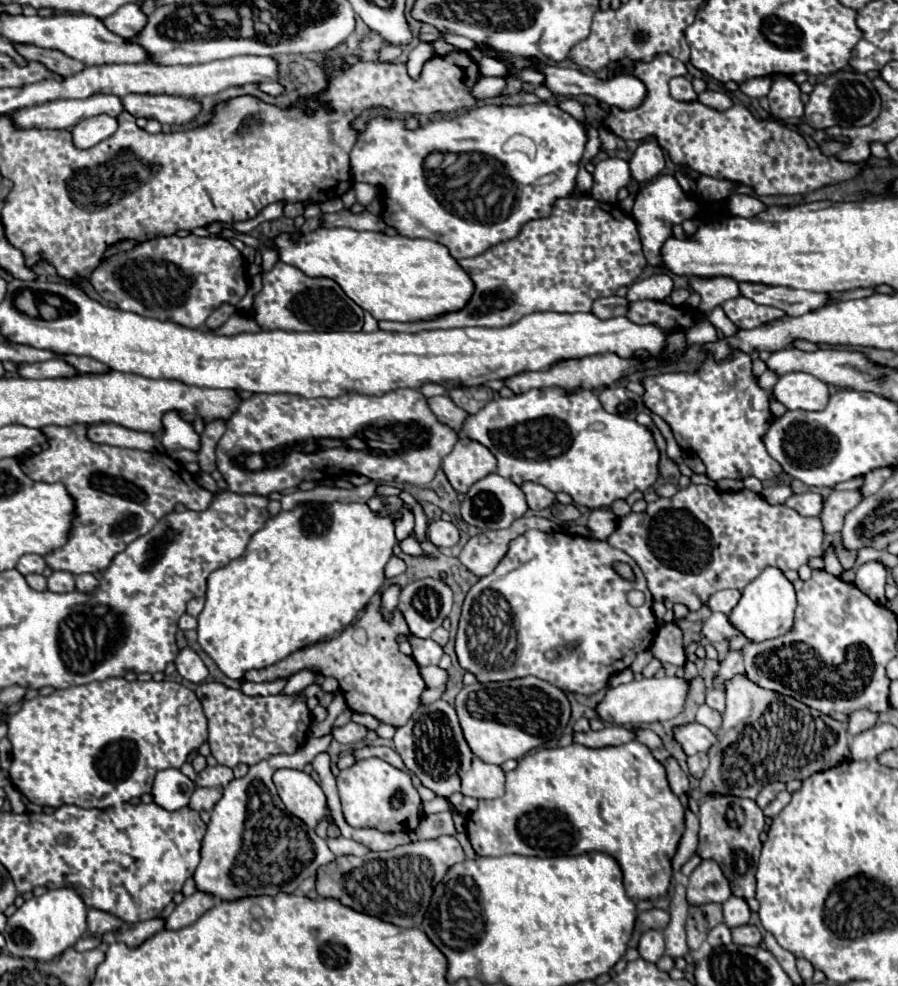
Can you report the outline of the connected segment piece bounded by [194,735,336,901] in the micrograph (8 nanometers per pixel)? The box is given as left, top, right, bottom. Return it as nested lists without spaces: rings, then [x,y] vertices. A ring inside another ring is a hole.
[[[332,735],[320,739],[308,737],[300,751],[260,761],[252,765],[244,777],[232,779],[224,787],[222,799],[214,805],[208,831],[202,839],[202,861],[194,873],[198,889],[228,901],[252,895],[276,895],[280,891],[296,893],[306,877],[336,859],[324,839],[302,819],[288,813],[272,781],[278,769],[304,769],[320,751],[328,749],[330,741]],[[258,881],[260,885],[254,887],[252,883]]]

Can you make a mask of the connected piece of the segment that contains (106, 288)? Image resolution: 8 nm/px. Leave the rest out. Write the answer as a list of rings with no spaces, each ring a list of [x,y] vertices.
[[[192,233],[188,237],[156,237],[152,241],[136,245],[130,251],[122,251],[104,259],[102,265],[92,273],[92,287],[100,293],[102,299],[116,303],[122,311],[132,311],[150,319],[180,323],[182,327],[202,329],[208,315],[216,307],[220,307],[220,303],[236,305],[244,297],[248,289],[244,265],[246,261],[242,253],[222,237],[196,237]]]

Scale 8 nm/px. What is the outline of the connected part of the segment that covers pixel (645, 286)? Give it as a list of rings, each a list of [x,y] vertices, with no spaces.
[[[652,275],[644,281],[632,283],[628,287],[628,301],[642,301],[642,299],[654,299],[654,301],[664,301],[666,297],[670,297],[674,289],[674,283],[670,279],[670,275]]]

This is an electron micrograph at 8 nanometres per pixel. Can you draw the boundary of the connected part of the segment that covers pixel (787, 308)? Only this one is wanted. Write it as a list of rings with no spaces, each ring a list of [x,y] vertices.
[[[740,283],[740,291],[744,297],[752,299],[754,303],[782,309],[786,315],[792,317],[824,307],[830,301],[828,293],[792,291],[790,287],[752,287],[752,283]]]

